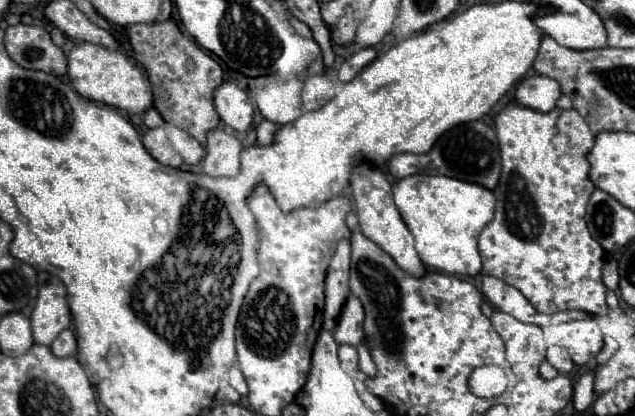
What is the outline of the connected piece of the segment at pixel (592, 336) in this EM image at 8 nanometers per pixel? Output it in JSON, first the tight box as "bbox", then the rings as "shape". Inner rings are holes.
{"bbox":[546,317,604,365],"shape":[[[594,317],[548,327],[546,341],[558,341],[558,345],[562,345],[570,353],[576,365],[588,363],[604,347],[604,337]]]}

